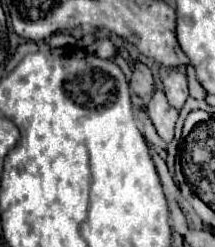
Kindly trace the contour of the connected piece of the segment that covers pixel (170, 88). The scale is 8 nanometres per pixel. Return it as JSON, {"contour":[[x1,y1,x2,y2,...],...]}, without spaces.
{"contour":[[182,69,168,71,168,77,164,79,164,93,172,107,176,107,178,111,184,107,184,103,188,99,188,81,186,81,186,73]]}

